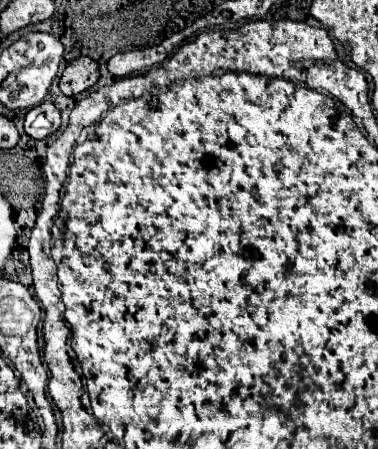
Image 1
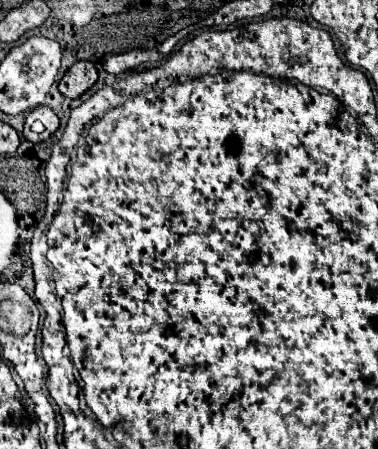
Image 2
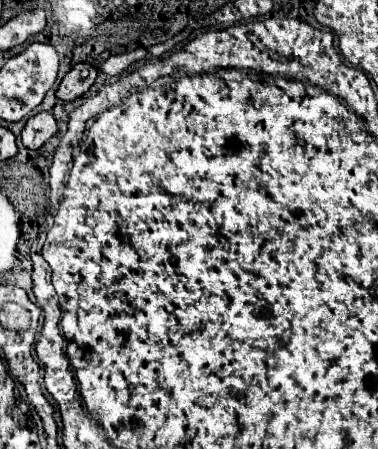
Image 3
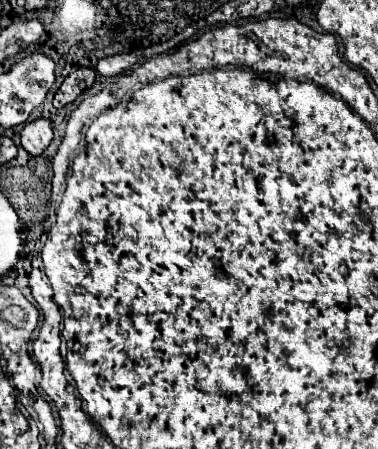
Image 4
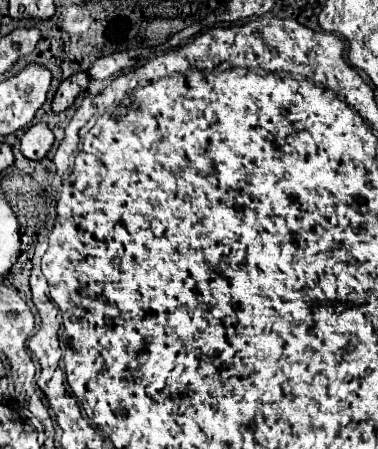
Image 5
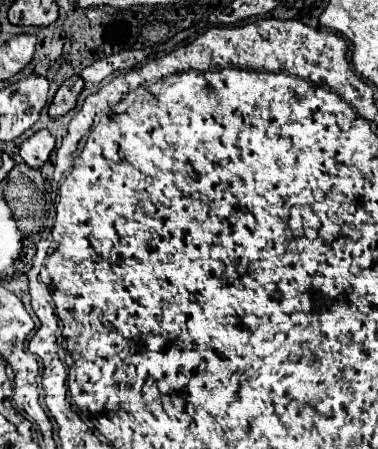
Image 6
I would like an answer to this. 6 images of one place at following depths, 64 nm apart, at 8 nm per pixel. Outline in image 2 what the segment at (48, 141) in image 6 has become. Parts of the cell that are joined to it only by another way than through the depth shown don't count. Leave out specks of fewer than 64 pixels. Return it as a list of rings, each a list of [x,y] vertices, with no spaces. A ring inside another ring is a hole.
[[[38,106],[38,108],[34,108],[34,110],[28,114],[28,118],[26,118],[24,136],[26,136],[30,142],[38,144],[38,142],[50,138],[52,132],[58,130],[58,126],[60,126],[60,120],[58,120],[58,116],[54,114],[54,110],[48,108],[48,106]]]

